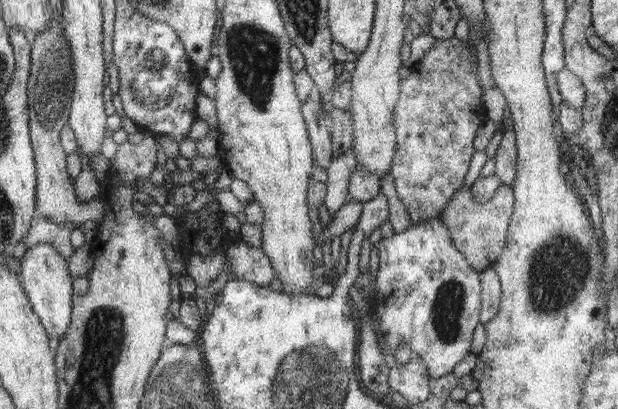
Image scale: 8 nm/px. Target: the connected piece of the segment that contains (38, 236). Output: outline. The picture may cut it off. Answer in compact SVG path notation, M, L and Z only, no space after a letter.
M37 214L27 232L26 249L37 243L51 243L53 249L59 250L63 258L70 258L76 250L71 244L71 233L74 229L71 223L53 223Z

